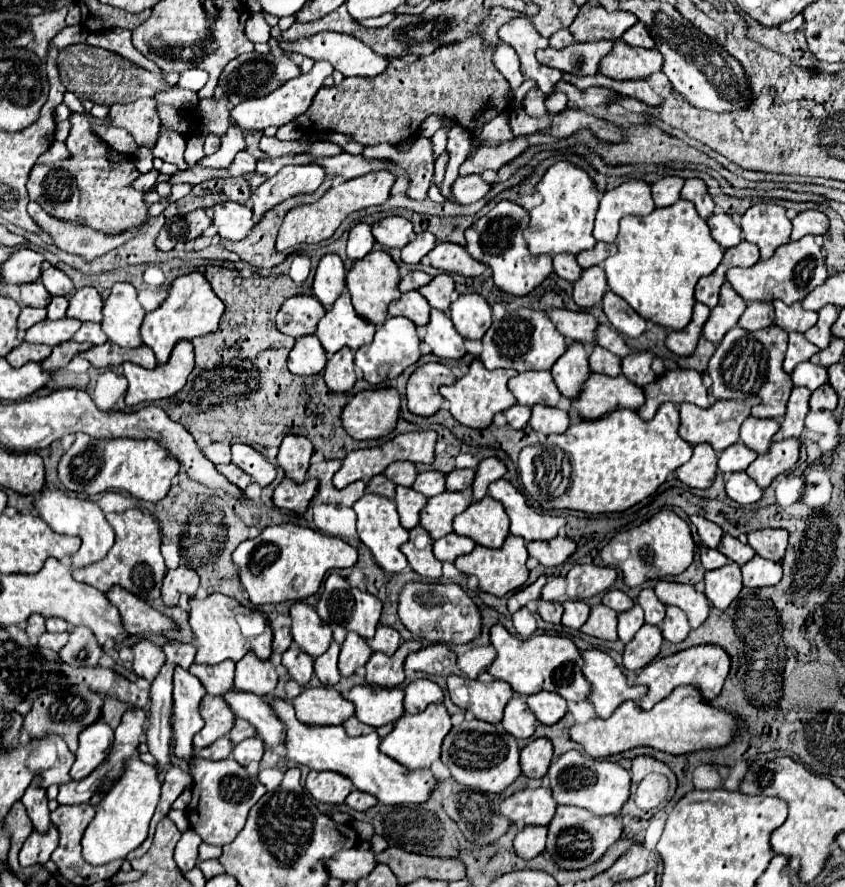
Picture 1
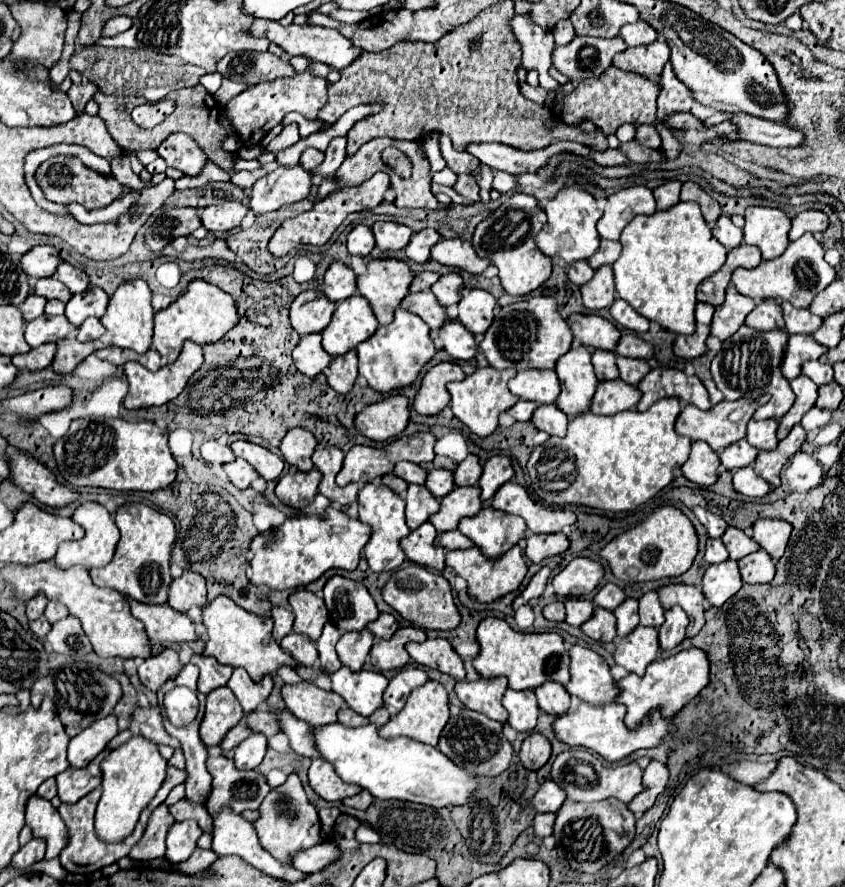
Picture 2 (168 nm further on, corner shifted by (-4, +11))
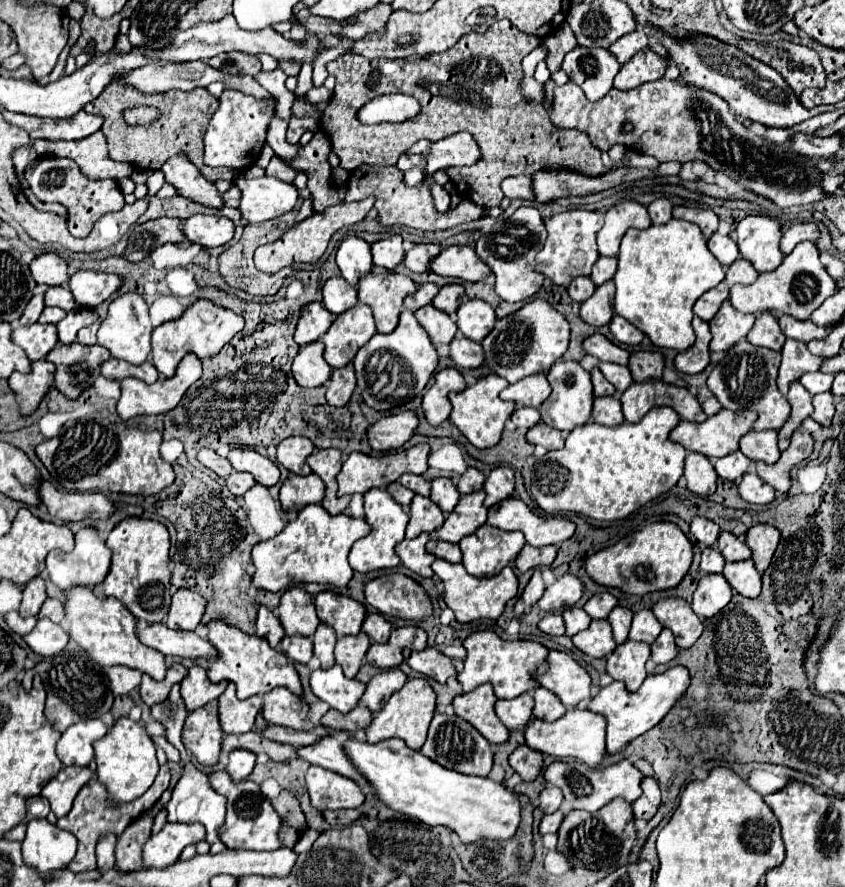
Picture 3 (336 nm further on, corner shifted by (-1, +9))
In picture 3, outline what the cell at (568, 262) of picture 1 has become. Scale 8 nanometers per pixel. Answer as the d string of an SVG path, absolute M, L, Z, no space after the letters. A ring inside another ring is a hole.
M582 276L582 278L572 280L572 284L568 286L570 298L576 300L576 302L580 302L580 304L586 302L590 298L590 294L594 294L594 290L596 290L596 286L594 286L594 282L588 276Z

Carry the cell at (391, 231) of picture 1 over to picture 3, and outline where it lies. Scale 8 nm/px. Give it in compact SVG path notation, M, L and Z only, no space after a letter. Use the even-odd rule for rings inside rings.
M392 236L372 244L372 260L380 268L394 270L402 262L402 258L404 258L402 236Z

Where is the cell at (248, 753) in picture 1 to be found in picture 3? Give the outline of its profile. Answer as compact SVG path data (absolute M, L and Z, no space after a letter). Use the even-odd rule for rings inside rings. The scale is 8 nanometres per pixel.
M234 750L230 752L230 762L228 762L226 772L230 774L230 778L234 778L234 782L242 782L250 776L254 768L254 760L256 756L250 754L248 750Z

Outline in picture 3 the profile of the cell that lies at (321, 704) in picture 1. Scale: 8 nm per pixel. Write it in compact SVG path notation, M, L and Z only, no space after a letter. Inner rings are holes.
M274 688L272 692L264 694L262 716L266 724L286 726L294 730L310 730L314 728L314 724L306 718L306 714L308 704L286 688Z

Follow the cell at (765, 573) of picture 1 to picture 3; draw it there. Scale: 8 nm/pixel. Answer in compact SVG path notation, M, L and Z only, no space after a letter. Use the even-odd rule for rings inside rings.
M742 560L734 564L726 564L722 576L728 580L732 590L736 590L740 596L746 598L758 598L762 590L760 572L754 568L752 560Z

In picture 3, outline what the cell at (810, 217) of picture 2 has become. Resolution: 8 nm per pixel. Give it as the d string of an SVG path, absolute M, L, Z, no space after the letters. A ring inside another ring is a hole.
M800 222L800 224L794 224L792 228L788 228L780 240L780 250L782 254L790 254L796 244L804 242L804 240L818 240L820 232L818 232L818 226L816 224L810 224L810 222Z

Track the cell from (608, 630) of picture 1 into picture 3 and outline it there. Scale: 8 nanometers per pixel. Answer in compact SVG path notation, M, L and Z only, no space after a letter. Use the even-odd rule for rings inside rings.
M592 620L592 624L586 630L578 632L572 638L572 642L580 652L584 652L592 658L604 658L604 656L612 654L616 648L608 620Z

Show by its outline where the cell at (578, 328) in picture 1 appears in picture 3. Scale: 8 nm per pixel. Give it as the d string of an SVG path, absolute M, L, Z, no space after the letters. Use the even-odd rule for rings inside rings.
M594 334L594 336L586 338L586 340L584 340L584 348L586 348L588 354L596 356L596 358L602 360L602 362L614 362L614 364L628 366L630 354L628 354L624 348L612 344L612 342L610 342L606 336L602 336L602 334Z

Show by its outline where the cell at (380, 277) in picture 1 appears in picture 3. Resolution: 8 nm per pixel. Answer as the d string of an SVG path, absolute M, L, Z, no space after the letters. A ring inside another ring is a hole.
M366 274L358 284L358 300L372 308L376 330L380 334L390 334L398 326L402 300L414 294L414 290L416 284L404 274Z

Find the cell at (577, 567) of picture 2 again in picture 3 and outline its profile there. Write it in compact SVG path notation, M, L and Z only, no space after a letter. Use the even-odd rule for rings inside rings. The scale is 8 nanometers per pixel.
M564 574L552 586L546 588L544 596L538 600L538 608L544 612L558 612L560 608L570 608L580 600L584 586L578 576Z

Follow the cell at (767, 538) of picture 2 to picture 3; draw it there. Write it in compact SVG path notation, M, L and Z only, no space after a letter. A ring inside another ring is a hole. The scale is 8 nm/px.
M756 524L746 532L746 546L752 550L752 560L760 574L770 566L778 540L780 532L768 524Z

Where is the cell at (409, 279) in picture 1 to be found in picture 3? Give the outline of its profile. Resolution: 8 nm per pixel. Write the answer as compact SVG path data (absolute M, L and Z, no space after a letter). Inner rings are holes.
M422 284L420 290L416 290L412 296L404 298L404 306L408 310L420 310L422 306L428 306L432 302L432 298L438 294L438 286L436 284Z

